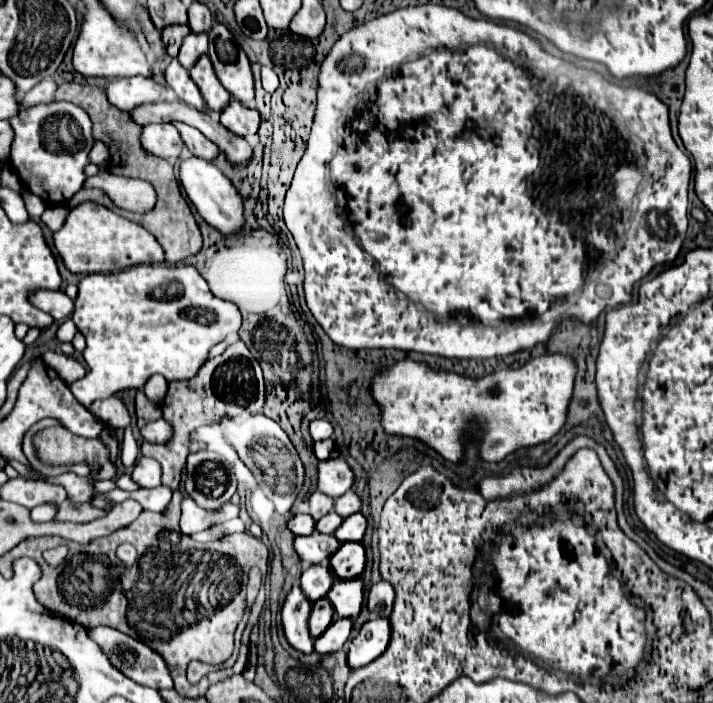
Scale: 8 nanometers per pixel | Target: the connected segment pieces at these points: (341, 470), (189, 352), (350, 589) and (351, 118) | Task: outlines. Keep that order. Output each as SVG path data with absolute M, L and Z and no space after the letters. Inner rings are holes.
M342 458L318 462L318 484L316 484L316 488L322 494L336 500L338 496L342 496L344 492L348 492L352 488L352 482L354 482L352 470Z
M142 264L116 274L88 274L78 284L72 320L86 338L86 348L82 356L90 366L90 372L82 380L68 384L68 388L84 408L90 408L94 400L110 398L120 390L142 388L146 380L154 374L166 376L168 382L190 380L190 376L194 376L194 372L198 372L198 368L206 362L210 348L240 330L238 306L228 300L216 298L210 292L206 280L192 264Z
M336 580L326 596L336 616L356 618L364 602L362 580Z
M428 4L428 6L396 10L392 14L378 16L378 18L374 18L374 20L370 20L370 22L366 22L362 26L356 26L350 32L346 32L332 46L330 54L322 62L322 68L320 68L320 88L318 88L318 106L316 106L307 148L300 160L300 164L298 164L298 168L296 168L292 186L290 186L290 190L286 194L286 202L284 202L284 222L286 222L288 230L292 232L292 236L296 240L296 246L298 246L298 250L302 254L302 260L304 260L304 270L306 270L306 280L304 280L306 304L308 304L312 316L316 318L316 322L330 336L330 340L334 344L338 344L338 346L352 348L352 350L358 350L358 348L398 348L398 350L406 350L406 352L414 350L414 352L438 354L438 356L444 356L444 358L458 358L458 360L508 356L512 352L518 352L518 350L524 350L524 348L532 348L534 344L548 340L552 328L566 316L576 316L584 324L590 324L590 322L596 320L596 316L602 310L606 310L608 304L610 304L610 308L616 308L620 304L628 304L632 300L632 284L636 280L644 278L660 262L672 262L678 256L680 248L682 248L682 242L684 242L684 236L686 236L686 228L688 228L688 184L690 184L690 172L692 172L690 158L676 146L676 142L674 142L674 138L670 134L670 122L668 122L668 108L666 108L666 104L662 104L654 94L650 94L646 90L622 88L622 86L610 84L608 80L606 80L606 104L602 104L602 100L598 100L598 78L602 78L602 76L598 72L594 72L594 70L576 68L576 66L568 64L568 62L564 62L560 58L548 56L542 50L539 42L536 42L533 37L524 32L518 32L513 27L489 19L468 18L462 12L458 12L454 8L446 8L446 6ZM558 108L566 110L566 136L562 136L558 126L554 124L554 114L556 114ZM622 166L634 166L642 174L642 182L638 184L634 200L630 204L620 204L616 200L616 196L614 196L614 174Z

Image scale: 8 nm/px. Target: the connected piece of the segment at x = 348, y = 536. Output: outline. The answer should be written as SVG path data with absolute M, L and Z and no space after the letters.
M356 512L348 518L344 518L344 522L336 528L334 532L334 538L340 542L340 544L346 544L346 542L360 542L362 536L366 532L366 518Z

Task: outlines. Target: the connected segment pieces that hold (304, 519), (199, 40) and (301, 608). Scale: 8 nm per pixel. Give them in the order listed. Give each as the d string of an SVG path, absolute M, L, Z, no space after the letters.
M296 514L296 516L292 516L288 520L288 528L296 536L308 536L308 534L312 534L314 532L314 524L316 522L312 520L310 514Z
M188 34L188 36L184 38L182 48L180 48L178 60L180 60L180 64L182 64L186 70L190 70L190 68L196 64L196 60L198 60L200 56L204 56L206 52L208 52L208 36Z
M296 584L282 604L284 636L294 650L302 654L312 654L314 640L306 628L306 616L310 616L310 600L302 596L302 590Z

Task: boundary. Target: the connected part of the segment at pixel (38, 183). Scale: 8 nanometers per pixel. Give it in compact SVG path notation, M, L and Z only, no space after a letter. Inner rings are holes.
M48 102L20 110L8 120L14 130L10 146L10 168L18 174L24 186L44 202L68 202L84 184L84 166L90 162L88 152L94 144L92 124L82 108L70 102Z

